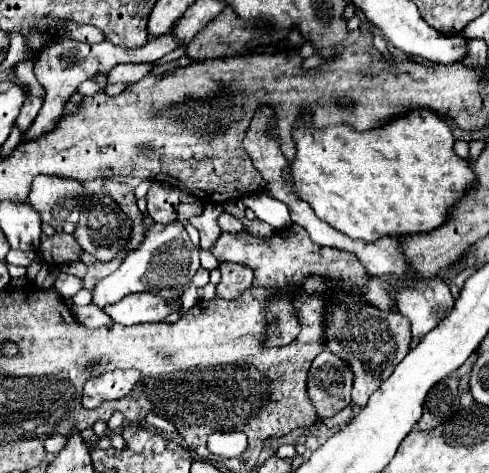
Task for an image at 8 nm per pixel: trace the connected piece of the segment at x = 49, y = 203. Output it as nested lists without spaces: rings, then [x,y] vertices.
[[[37,176],[33,180],[27,204],[41,216],[43,224],[65,230],[77,224],[85,188],[77,180],[63,180],[57,176]]]

